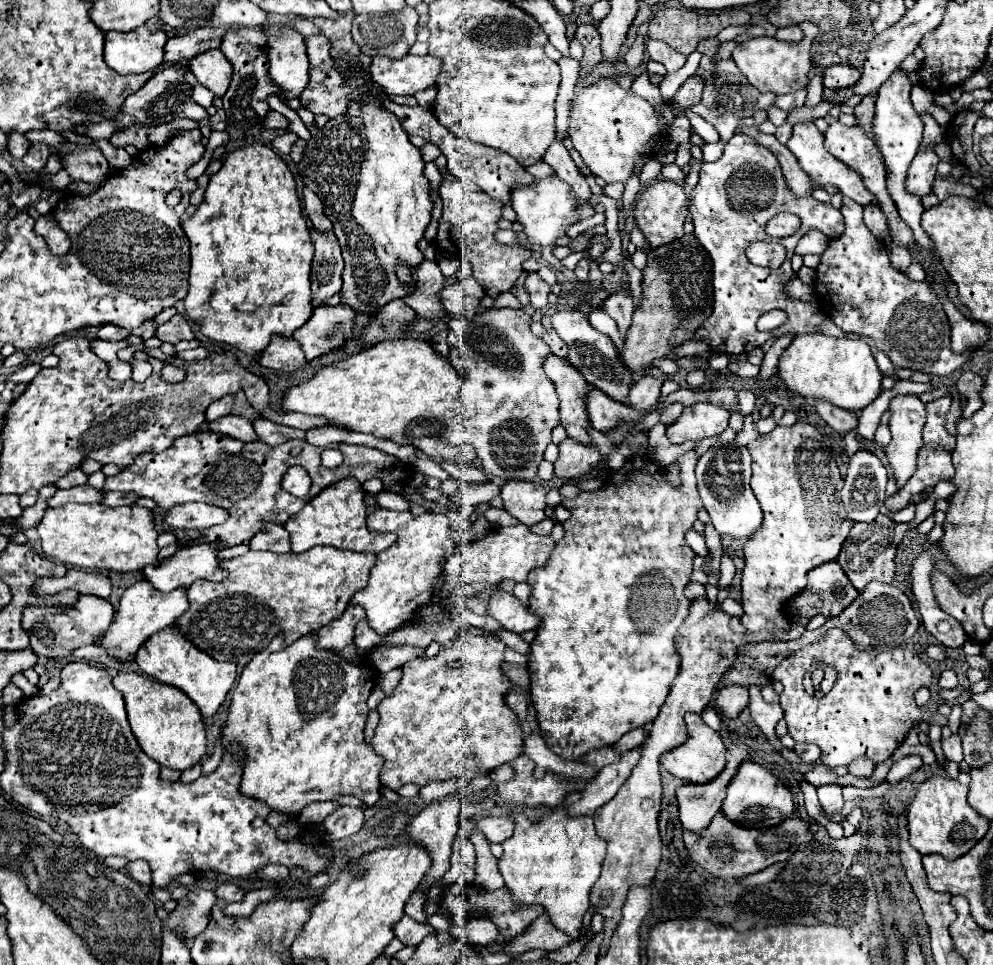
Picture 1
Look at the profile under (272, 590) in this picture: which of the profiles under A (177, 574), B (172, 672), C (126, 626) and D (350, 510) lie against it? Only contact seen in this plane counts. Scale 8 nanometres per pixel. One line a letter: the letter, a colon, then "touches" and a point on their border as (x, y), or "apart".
A: touches (210, 579)
B: touches (202, 649)
C: touches (187, 608)
D: touches (335, 547)

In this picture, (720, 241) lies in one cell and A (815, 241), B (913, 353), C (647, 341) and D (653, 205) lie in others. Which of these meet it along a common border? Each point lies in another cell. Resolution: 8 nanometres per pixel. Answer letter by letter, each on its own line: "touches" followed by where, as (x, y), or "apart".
A: touches (807, 232)
B: touches (843, 228)
C: touches (712, 281)
D: touches (688, 204)

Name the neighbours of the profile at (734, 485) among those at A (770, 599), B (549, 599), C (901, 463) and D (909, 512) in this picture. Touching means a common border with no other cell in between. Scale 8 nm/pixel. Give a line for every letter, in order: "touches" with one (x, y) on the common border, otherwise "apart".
A: touches (754, 494)
B: touches (696, 483)
C: apart
D: apart

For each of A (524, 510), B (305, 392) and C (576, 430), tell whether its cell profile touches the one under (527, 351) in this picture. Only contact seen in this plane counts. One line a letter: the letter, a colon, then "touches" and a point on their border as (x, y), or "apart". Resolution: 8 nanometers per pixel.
A: touches (519, 479)
B: touches (460, 390)
C: touches (555, 387)

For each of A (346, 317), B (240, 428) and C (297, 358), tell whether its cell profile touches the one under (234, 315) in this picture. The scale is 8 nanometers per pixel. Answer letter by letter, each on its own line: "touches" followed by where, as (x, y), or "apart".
A: touches (304, 323)
B: apart
C: touches (270, 339)

